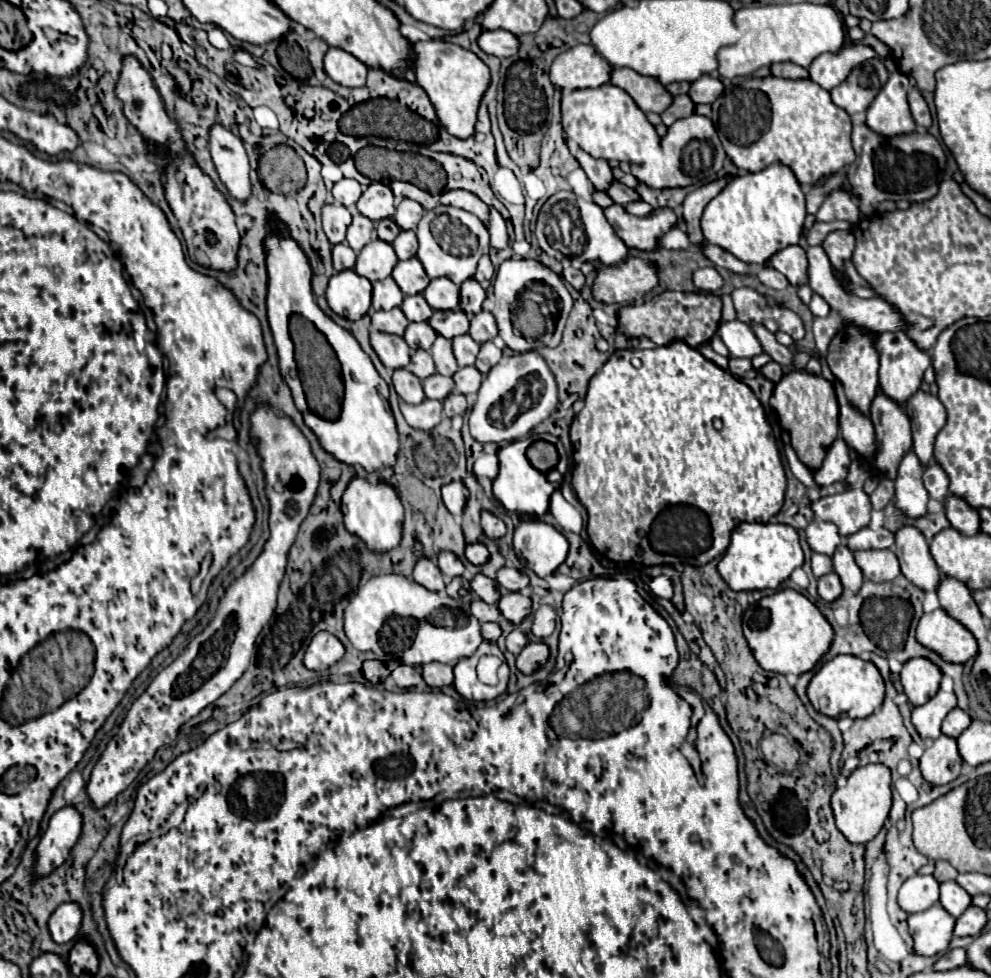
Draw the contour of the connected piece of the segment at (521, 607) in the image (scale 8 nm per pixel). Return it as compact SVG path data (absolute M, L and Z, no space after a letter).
M506 593L498 601L498 609L508 621L512 621L514 625L520 625L524 617L532 613L532 601L522 593Z

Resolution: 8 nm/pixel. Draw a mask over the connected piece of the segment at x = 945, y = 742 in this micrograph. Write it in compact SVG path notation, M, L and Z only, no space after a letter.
M940 735L928 745L926 753L920 757L920 771L926 781L934 785L946 785L960 775L964 761L956 749L956 739Z

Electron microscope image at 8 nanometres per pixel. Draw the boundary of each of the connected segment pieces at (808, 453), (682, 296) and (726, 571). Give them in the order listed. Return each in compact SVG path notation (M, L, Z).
M794 369L776 383L774 407L778 411L782 427L790 433L792 447L798 459L806 467L818 469L832 441L838 439L838 401L836 401L834 385L822 375Z
M664 291L644 305L622 307L618 331L630 337L650 337L656 345L672 345L674 341L684 341L690 347L698 347L708 343L716 333L720 323L722 301L716 295L706 293L680 293L680 291Z
M740 523L732 531L730 545L718 563L722 579L732 591L776 589L796 567L802 567L804 553L796 529L784 523Z

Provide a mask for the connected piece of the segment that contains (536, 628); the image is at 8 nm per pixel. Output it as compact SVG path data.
M542 605L536 613L534 613L534 625L532 625L532 633L538 639L544 639L548 635L552 635L552 631L556 629L556 611L548 605Z

